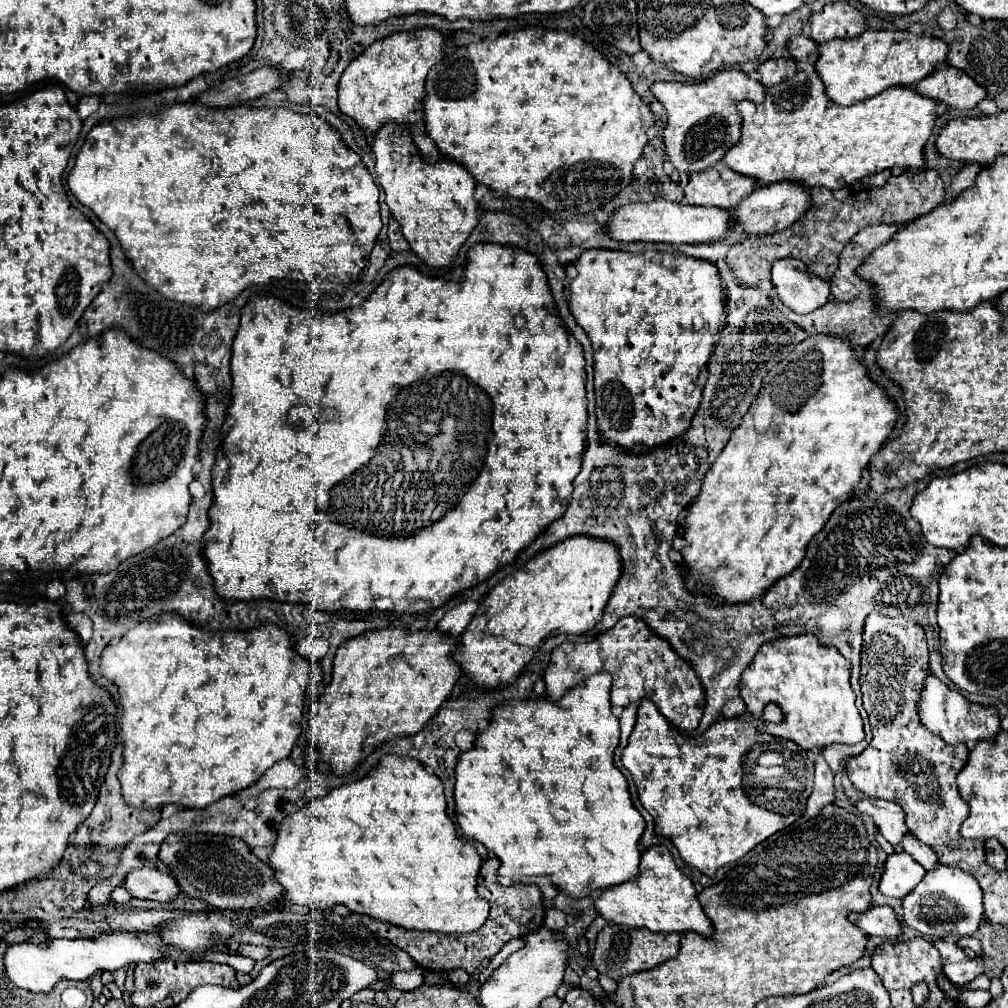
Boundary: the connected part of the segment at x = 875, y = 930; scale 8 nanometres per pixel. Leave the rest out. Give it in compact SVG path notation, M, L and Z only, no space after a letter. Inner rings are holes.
M872 905L868 911L858 913L854 925L866 935L878 935L884 939L896 939L900 935L900 925L894 911L888 905Z

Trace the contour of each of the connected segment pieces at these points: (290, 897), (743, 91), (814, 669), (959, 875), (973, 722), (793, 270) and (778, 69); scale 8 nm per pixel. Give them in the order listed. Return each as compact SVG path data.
M384 755L380 759L380 763L368 771L366 777L362 777L354 783L344 783L340 787L334 787L326 797L300 807L296 815L284 817L282 827L278 831L278 839L270 853L270 865L276 869L276 879L280 881L280 885L286 889L284 903L304 905L318 913L330 909L336 903L342 903L352 913L366 913L370 917L376 917L376 919L382 919L382 921L388 921L388 923L394 923L394 925L406 927L406 929L438 931L438 933L470 933L484 925L484 921L488 917L488 909L490 909L486 899L478 897L478 893L476 893L476 877L478 877L482 859L472 845L466 845L466 841L462 841L456 835L456 827L450 821L450 817L446 815L446 799L444 799L444 791L442 791L442 781L434 773L430 773L422 763L416 763L414 759L406 759L406 757L398 757L398 755Z
M722 69L698 83L654 83L652 93L668 111L664 145L670 161L678 171L694 173L720 163L740 141L742 117L736 105L742 99L762 103L766 87L762 87L758 79L748 77L742 69Z
M812 633L766 641L742 673L740 697L748 713L756 717L762 715L766 701L778 703L784 711L784 721L766 725L766 733L790 739L802 749L824 749L830 743L854 745L864 739L862 717L850 687L850 661L846 661L836 647L822 647Z
M936 865L932 871L926 871L922 881L902 899L904 925L920 931L924 937L950 937L950 935L972 935L982 921L982 891L978 881L964 873L962 869Z
M928 673L922 695L918 701L918 717L926 729L940 735L946 743L966 743L972 747L974 743L982 739L994 739L994 735L1000 731L1000 717L994 705L980 705L968 701L958 689L950 689L946 683L942 683L934 673Z
M798 259L774 261L772 283L782 303L796 313L810 313L830 297L830 281L810 273Z
M790 55L784 57L768 57L762 65L758 65L760 81L766 87L772 87L784 79L792 79L796 75L796 61Z

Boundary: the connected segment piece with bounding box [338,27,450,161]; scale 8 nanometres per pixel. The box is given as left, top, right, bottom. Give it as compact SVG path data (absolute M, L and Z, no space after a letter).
M434 27L414 31L398 31L386 39L374 41L362 55L358 55L342 73L338 83L338 107L352 117L366 133L378 131L384 123L396 121L410 127L414 143L426 161L438 161L440 149L428 137L424 125L424 97L428 71L444 57L444 47L450 41Z

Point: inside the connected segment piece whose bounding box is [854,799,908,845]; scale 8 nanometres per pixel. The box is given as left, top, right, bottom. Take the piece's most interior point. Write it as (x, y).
(889, 819)

